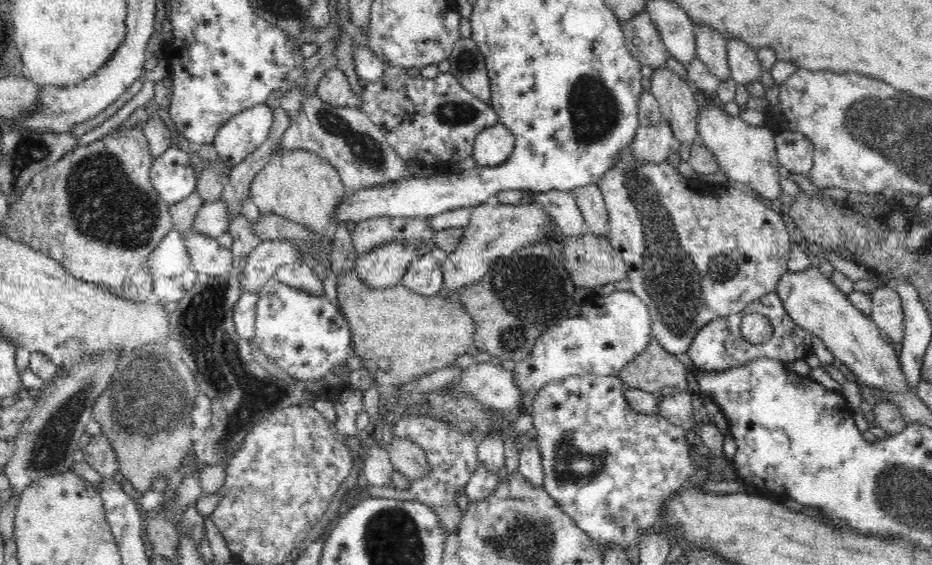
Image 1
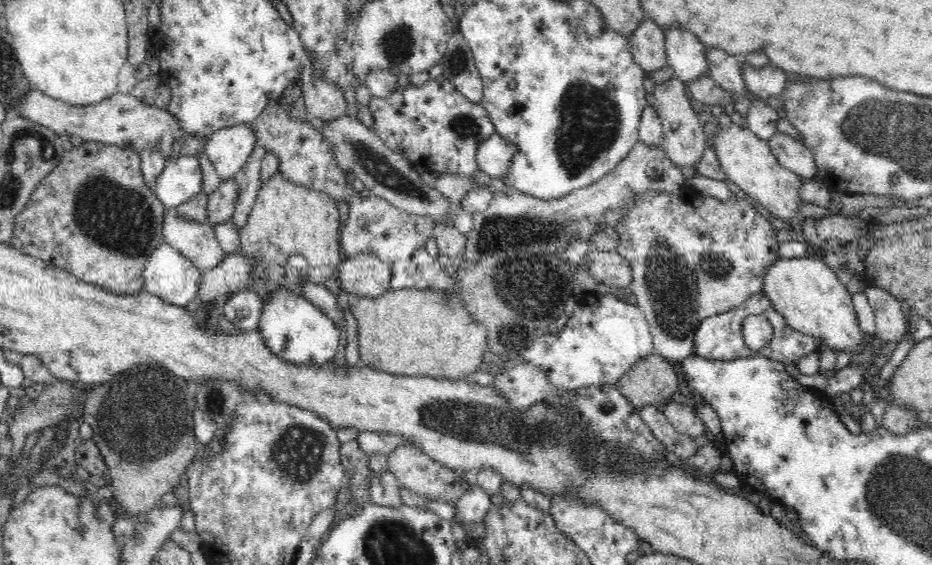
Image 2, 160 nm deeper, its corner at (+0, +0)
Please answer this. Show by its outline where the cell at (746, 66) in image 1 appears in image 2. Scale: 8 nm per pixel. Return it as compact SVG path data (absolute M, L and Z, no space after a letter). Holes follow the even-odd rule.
M741 64L740 69L747 89L760 99L783 96L783 92L789 86L788 77L780 67L768 65L754 68L749 64Z

